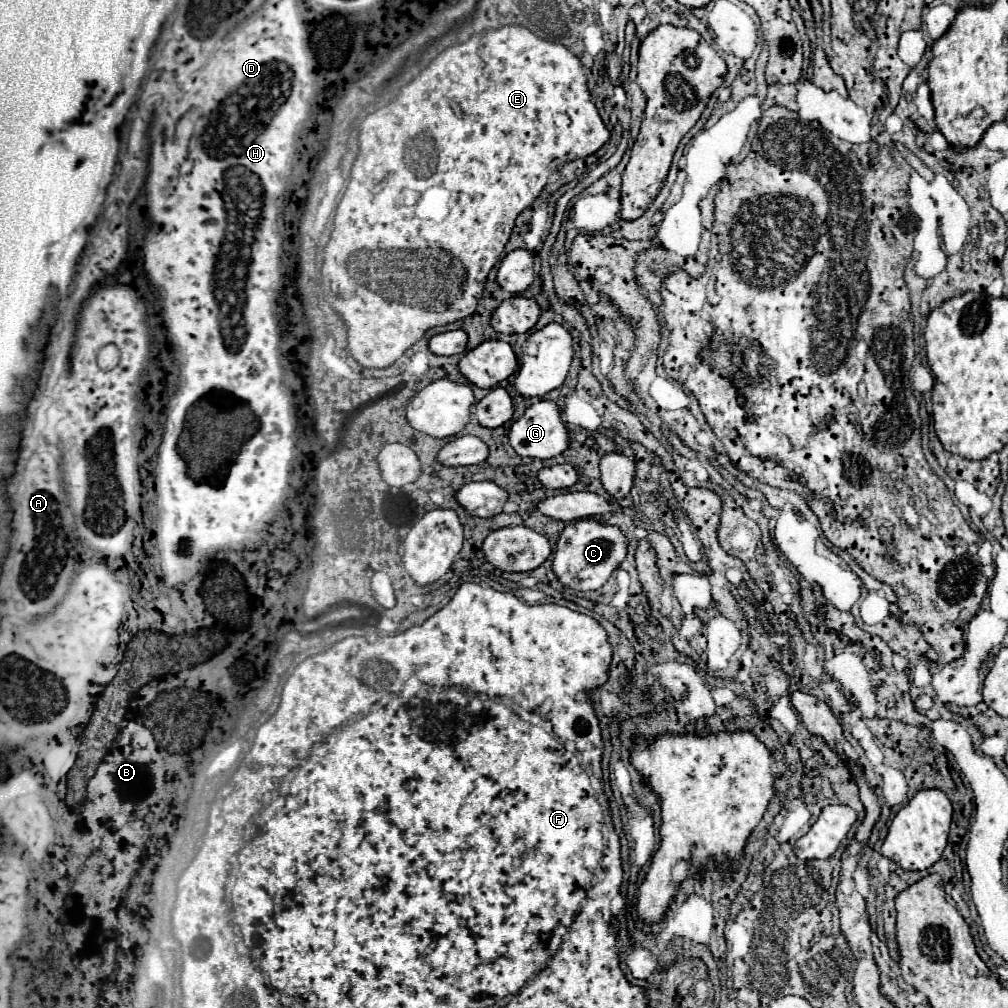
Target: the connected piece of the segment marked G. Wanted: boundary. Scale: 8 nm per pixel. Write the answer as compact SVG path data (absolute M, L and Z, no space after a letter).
M541 400L541 402L531 404L525 410L525 414L511 424L509 442L511 442L513 450L523 458L547 460L547 458L563 454L569 448L569 430L565 426L565 422L561 420L559 406L555 402L551 402L551 400Z

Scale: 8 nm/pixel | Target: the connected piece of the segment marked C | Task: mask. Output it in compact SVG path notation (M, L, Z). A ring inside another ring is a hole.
M585 518L569 524L561 532L561 538L557 542L557 550L553 556L553 572L561 584L573 590L597 590L607 582L613 570L619 568L625 556L627 556L627 538L619 526Z

